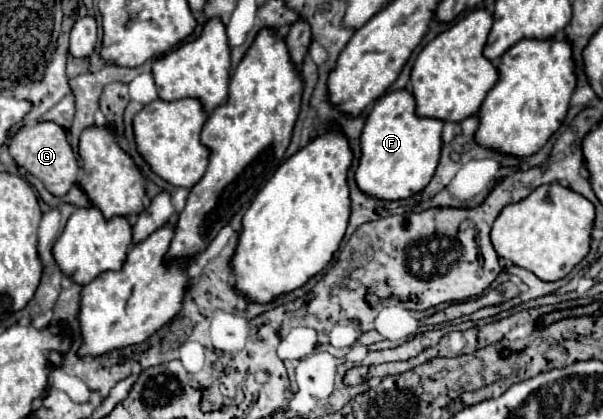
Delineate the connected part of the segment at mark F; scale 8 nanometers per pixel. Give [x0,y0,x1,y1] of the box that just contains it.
[355,91,441,201]

